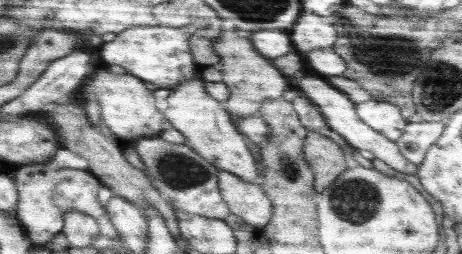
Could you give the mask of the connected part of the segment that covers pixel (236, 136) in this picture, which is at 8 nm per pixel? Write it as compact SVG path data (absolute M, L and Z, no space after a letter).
M196 70L196 76L191 76L184 82L179 82L171 88L171 93L166 98L168 107L164 110L164 118L168 125L176 128L185 136L184 144L197 152L202 158L211 162L216 168L235 174L246 182L259 184L262 176L257 166L256 158L248 146L247 138L240 134L229 112L224 112L215 98L205 93L205 82L202 82L200 70Z

